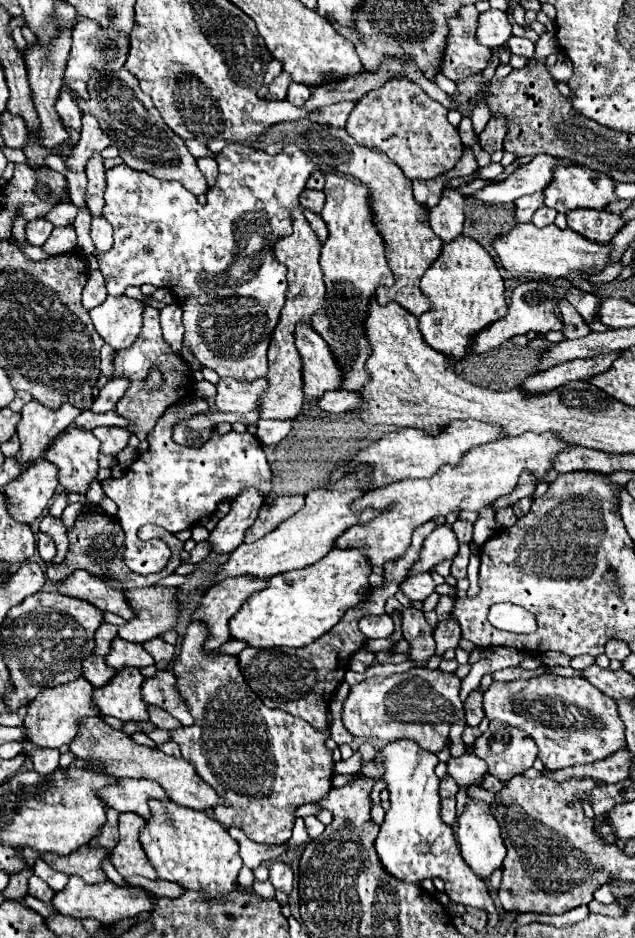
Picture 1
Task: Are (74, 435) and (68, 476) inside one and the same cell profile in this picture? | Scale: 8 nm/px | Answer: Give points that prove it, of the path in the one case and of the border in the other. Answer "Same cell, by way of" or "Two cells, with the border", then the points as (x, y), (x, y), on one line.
Same cell, by way of (62, 460)

